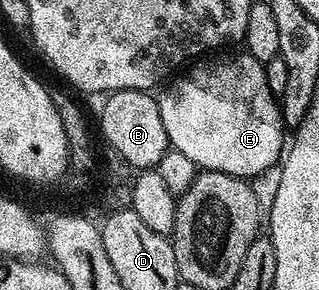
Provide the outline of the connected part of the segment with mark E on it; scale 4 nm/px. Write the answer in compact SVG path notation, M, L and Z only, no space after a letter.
M239 52L235 58L226 58L223 62L201 62L194 64L199 66L191 65L182 72L187 74L179 73L161 91L163 94L157 95L160 121L164 124L170 146L184 152L184 156L188 156L202 170L215 170L247 180L264 172L264 168L279 165L284 154L284 123L279 99L268 88L265 65L245 52Z

